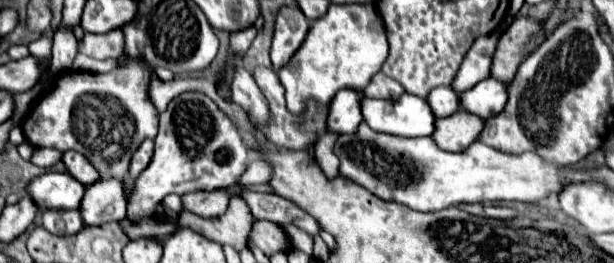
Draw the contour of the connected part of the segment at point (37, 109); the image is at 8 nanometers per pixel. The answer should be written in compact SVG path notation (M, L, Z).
M126 59L126 63L112 73L90 73L90 71L62 71L52 87L42 95L28 117L22 123L26 139L34 147L52 147L58 151L78 151L82 153L100 173L100 179L124 181L130 169L132 155L144 139L154 139L158 133L158 111L148 103L148 79L152 69L136 59Z

